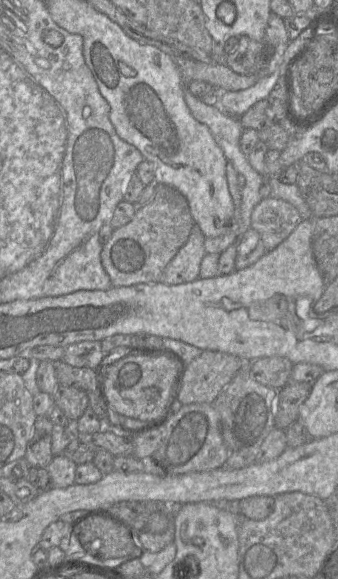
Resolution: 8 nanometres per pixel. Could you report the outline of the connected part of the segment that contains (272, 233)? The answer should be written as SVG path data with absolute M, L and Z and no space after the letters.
M272 196L262 198L251 214L251 228L260 234L267 251L275 249L301 221L292 204Z

